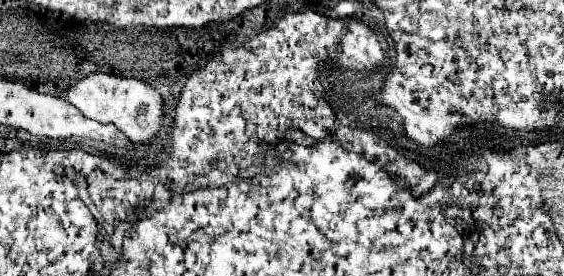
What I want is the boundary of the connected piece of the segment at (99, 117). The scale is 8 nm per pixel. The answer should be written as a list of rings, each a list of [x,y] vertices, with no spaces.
[[[88,73],[80,81],[74,81],[74,85],[64,91],[62,99],[78,107],[86,117],[118,127],[132,143],[148,143],[160,127],[162,97],[152,85],[140,79],[128,79],[110,73]]]

